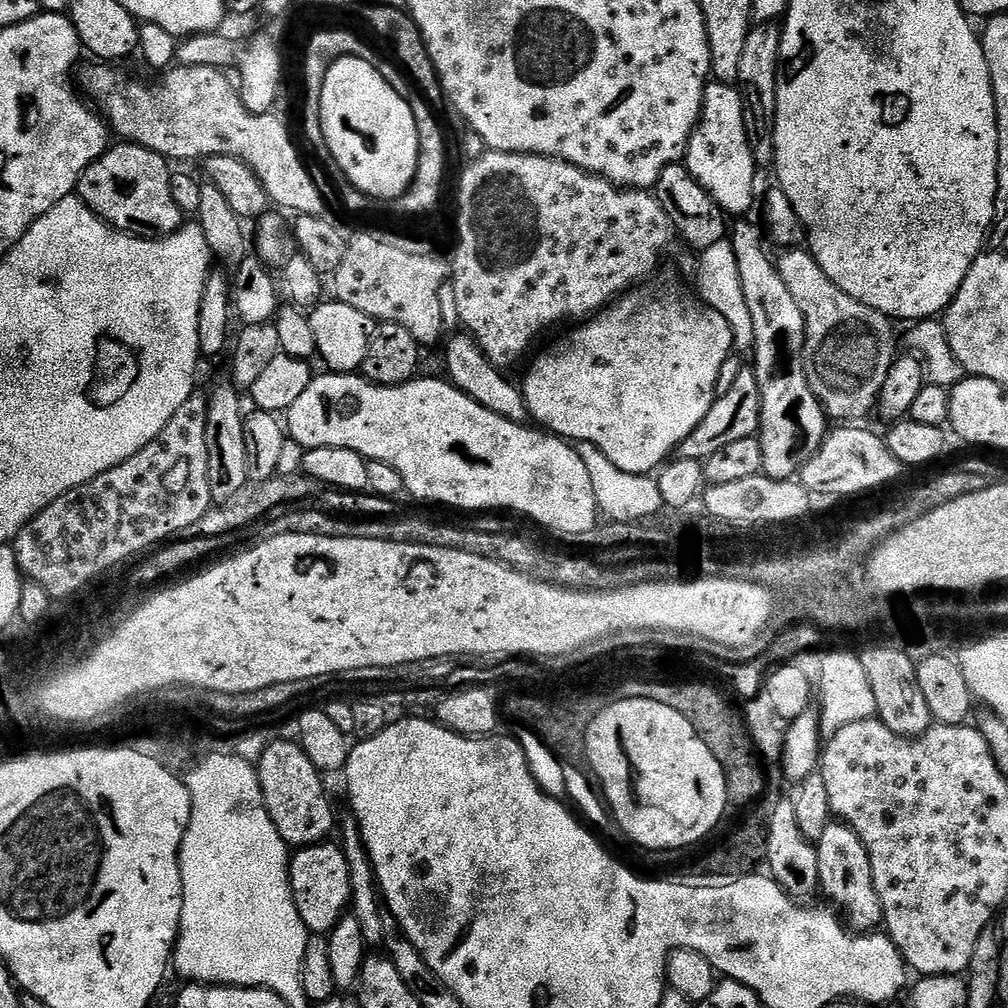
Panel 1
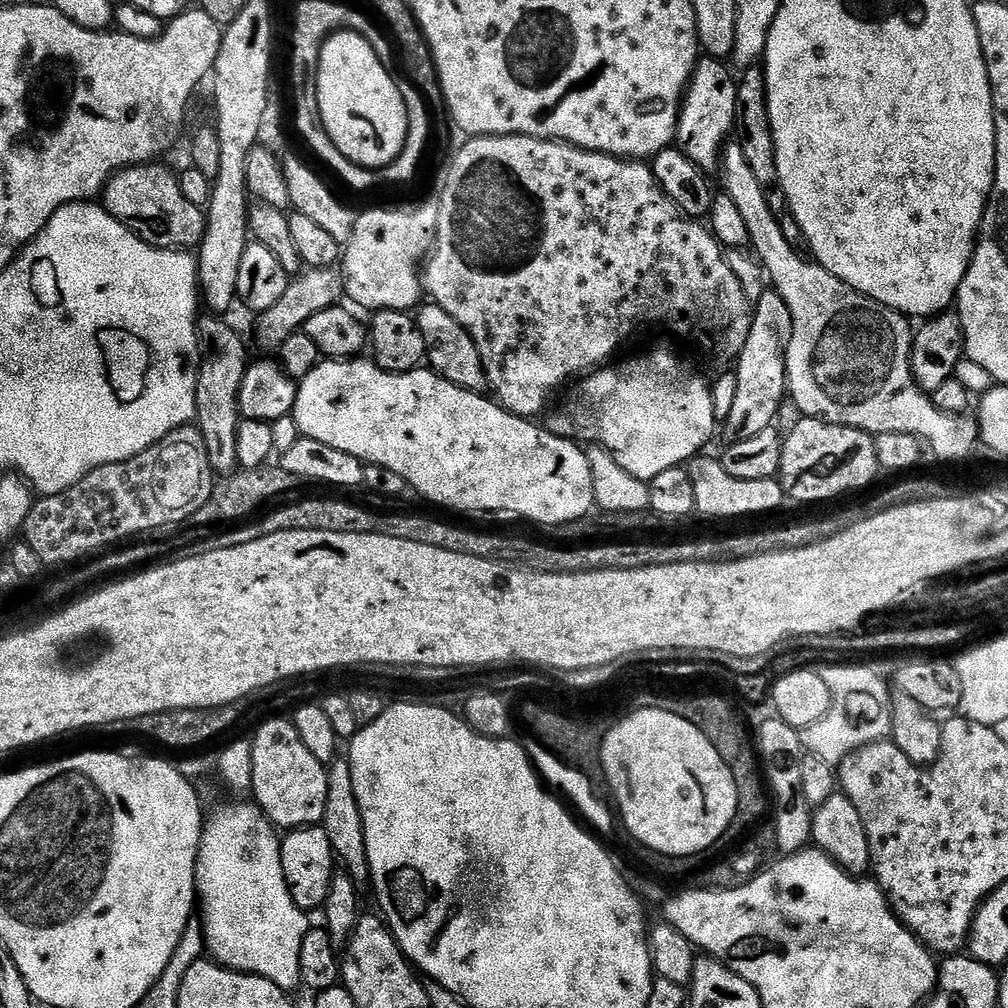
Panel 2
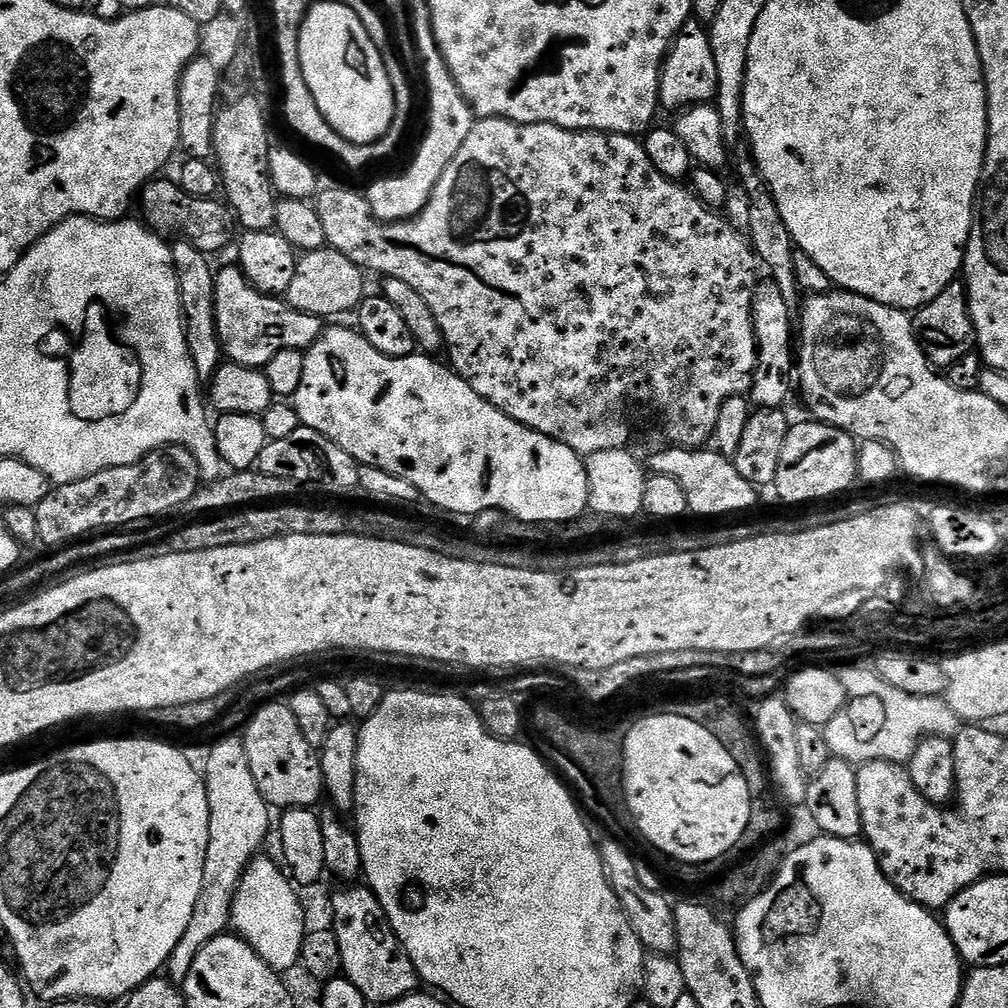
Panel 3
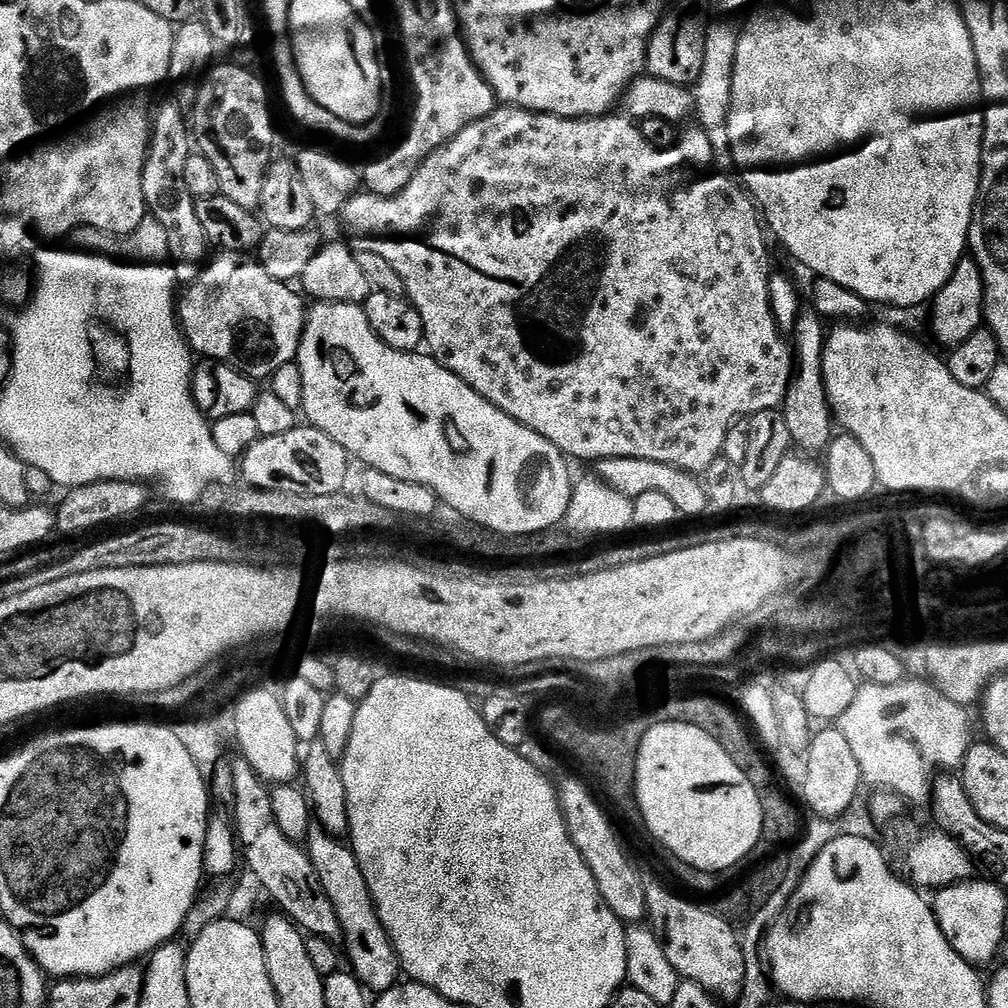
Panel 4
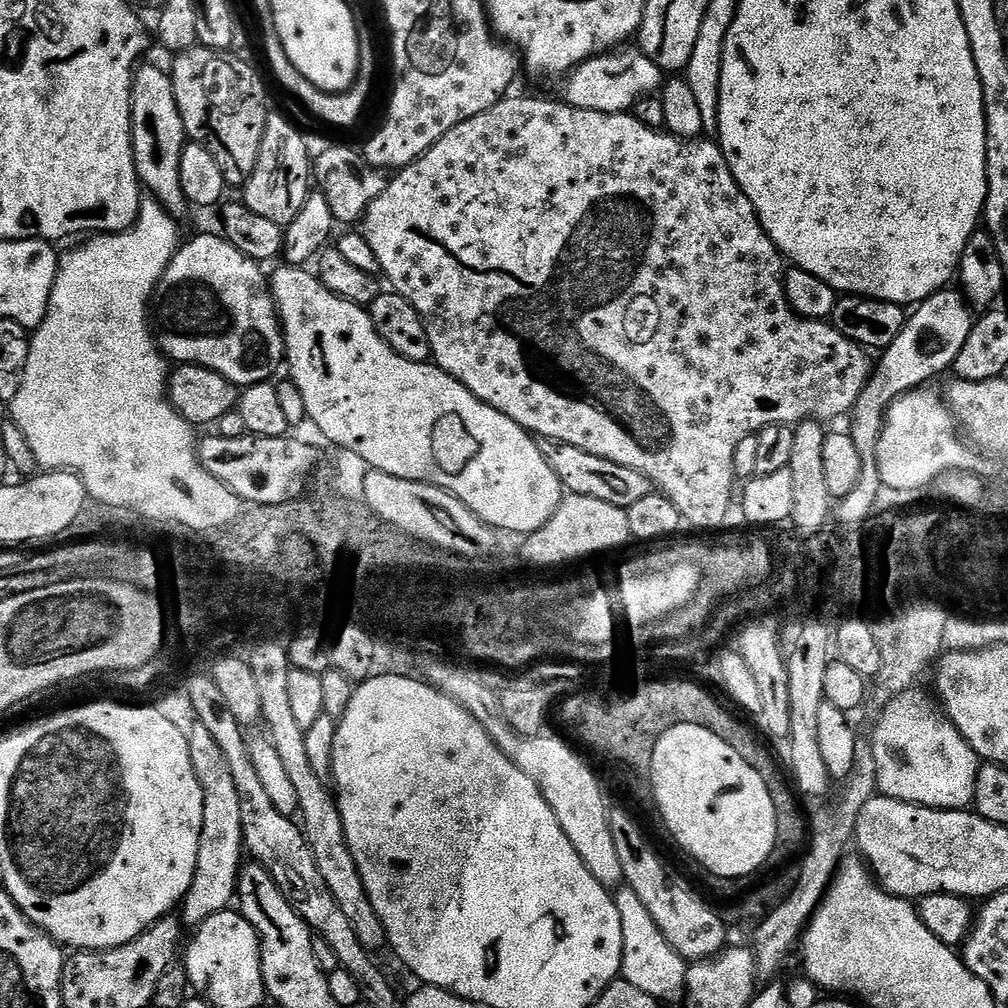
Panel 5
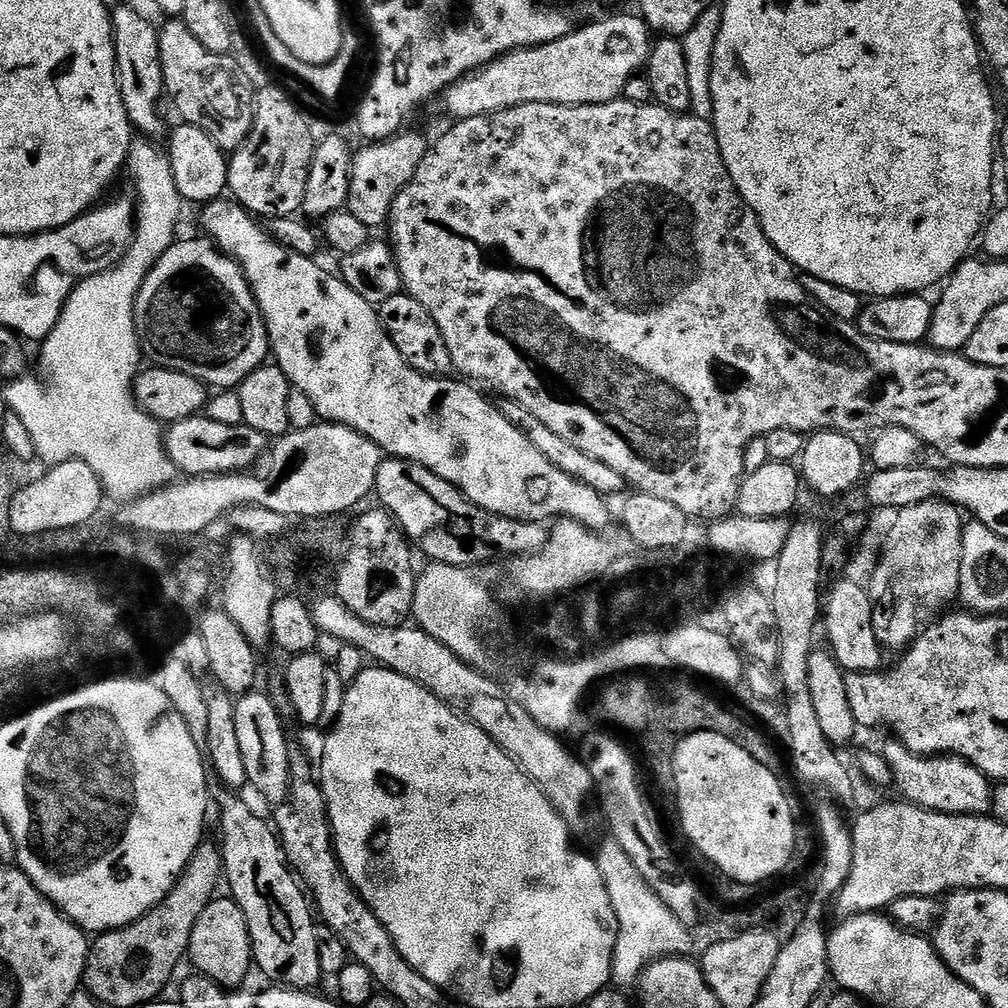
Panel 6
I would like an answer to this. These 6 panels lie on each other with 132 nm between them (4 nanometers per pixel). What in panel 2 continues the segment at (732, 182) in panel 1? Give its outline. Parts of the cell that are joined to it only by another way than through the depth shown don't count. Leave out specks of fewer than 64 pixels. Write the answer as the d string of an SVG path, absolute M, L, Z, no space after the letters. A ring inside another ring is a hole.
M697 59L684 101L680 103L680 117L676 127L675 143L706 174L717 171L720 154L729 143L730 133L736 126L736 85L733 69L723 59Z

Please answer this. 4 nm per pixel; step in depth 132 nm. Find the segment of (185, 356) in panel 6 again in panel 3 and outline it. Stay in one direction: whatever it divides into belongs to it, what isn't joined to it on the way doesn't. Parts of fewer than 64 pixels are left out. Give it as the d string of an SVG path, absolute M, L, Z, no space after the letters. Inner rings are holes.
M239 267L220 268L216 273L216 329L223 355L233 364L264 369L283 348L307 350L322 331L322 320L291 308L279 296L267 296L249 284Z

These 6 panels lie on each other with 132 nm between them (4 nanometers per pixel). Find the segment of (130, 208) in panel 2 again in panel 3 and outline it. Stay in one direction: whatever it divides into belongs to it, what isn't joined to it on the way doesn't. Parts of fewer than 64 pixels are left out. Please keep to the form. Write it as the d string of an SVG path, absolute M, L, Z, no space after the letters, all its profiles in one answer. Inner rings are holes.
M157 178L144 185L139 197L138 208L144 211L143 223L157 234L177 232L177 237L189 240L198 250L215 254L220 252L232 240L234 217L219 199L203 200L194 198L181 190L175 179Z

